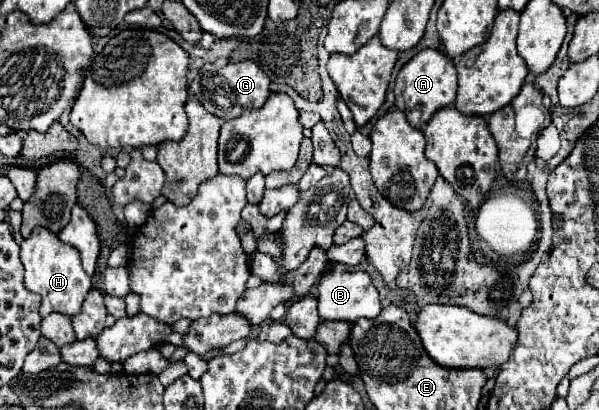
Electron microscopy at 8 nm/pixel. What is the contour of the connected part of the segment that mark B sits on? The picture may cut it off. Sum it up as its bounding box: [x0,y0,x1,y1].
[318,263,382,321]

